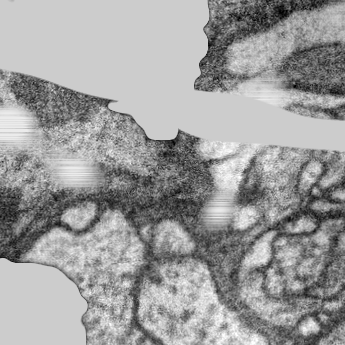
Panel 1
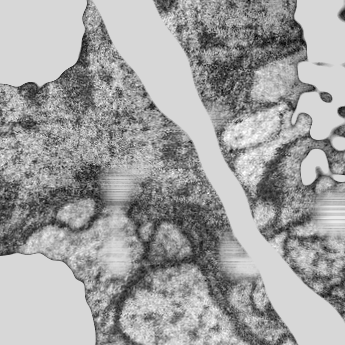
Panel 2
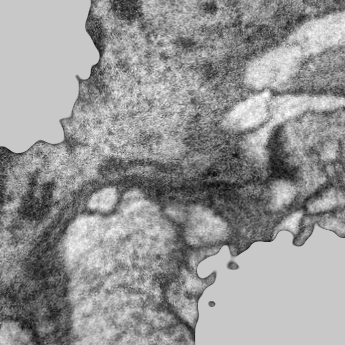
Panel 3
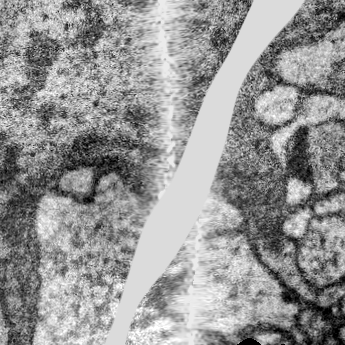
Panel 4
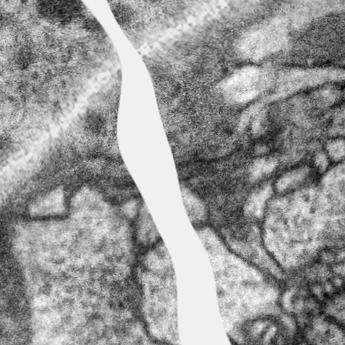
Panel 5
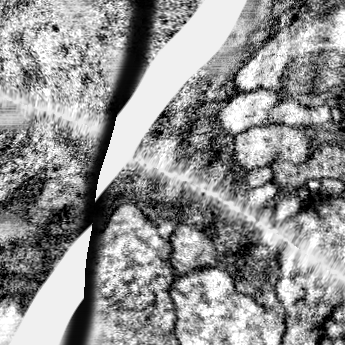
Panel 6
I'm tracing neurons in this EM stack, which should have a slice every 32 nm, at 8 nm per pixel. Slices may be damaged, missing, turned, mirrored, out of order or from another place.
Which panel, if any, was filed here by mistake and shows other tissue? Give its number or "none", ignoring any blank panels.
none

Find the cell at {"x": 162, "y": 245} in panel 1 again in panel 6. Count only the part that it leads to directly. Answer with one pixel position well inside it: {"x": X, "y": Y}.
{"x": 193, "y": 249}

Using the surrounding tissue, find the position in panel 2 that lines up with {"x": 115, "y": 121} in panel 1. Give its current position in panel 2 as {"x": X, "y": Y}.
{"x": 106, "y": 129}

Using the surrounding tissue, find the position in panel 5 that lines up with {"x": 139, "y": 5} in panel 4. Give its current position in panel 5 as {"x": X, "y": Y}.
{"x": 65, "y": 22}

